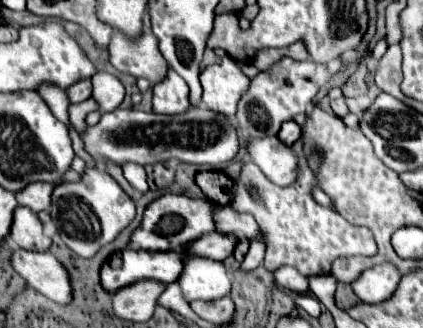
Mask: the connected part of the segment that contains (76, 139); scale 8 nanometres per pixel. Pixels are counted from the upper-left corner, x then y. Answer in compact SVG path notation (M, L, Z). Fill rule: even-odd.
M72 126L69 129L69 135L72 140L73 149L76 156L82 158L87 163L94 162L93 158L84 150L83 142L77 131Z

